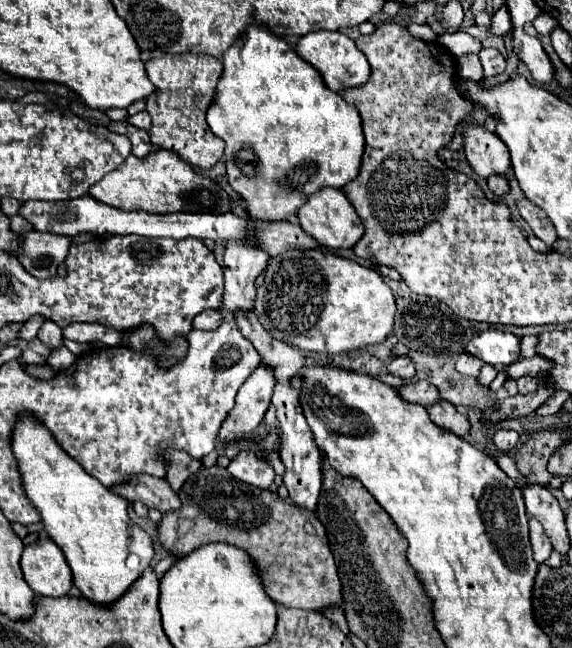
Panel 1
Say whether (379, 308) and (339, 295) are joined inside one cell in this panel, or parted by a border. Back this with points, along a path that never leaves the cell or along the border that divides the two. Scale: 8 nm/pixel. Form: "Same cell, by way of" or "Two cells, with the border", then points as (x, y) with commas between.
Same cell, by way of (359, 299)

